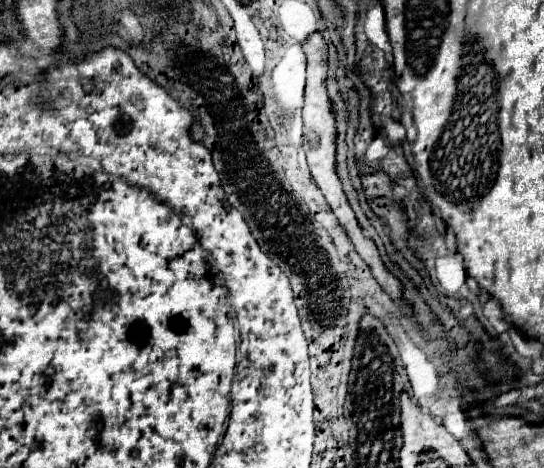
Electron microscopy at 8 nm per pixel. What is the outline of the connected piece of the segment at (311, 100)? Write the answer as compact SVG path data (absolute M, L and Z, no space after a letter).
M314 31L304 43L304 53L306 53L306 93L304 93L304 107L302 107L302 127L304 127L304 151L306 151L306 159L308 159L308 165L310 165L310 173L316 181L316 185L320 187L320 191L324 193L328 205L332 207L334 215L338 217L340 225L344 227L344 231L348 233L352 245L356 247L358 255L366 261L366 265L370 267L374 279L380 283L380 287L392 295L394 303L402 309L402 313L408 317L408 319L414 319L414 311L412 311L412 305L402 297L402 283L386 269L384 261L380 259L380 253L376 249L376 243L372 239L366 237L364 229L360 227L350 203L348 203L348 197L342 189L342 181L336 173L336 113L332 111L332 101L328 97L328 91L326 91L326 75L328 75L328 45L322 37L320 31Z

